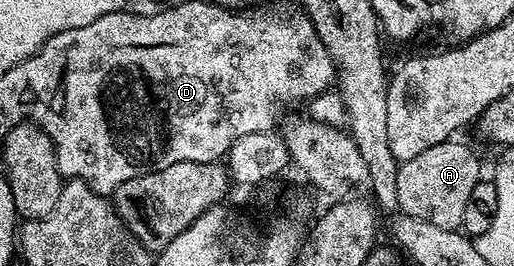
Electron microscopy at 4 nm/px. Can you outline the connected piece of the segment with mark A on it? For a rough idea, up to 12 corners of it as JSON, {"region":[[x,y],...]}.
{"region":[[450,138],[400,161],[404,215],[457,230],[475,186],[477,156]]}

